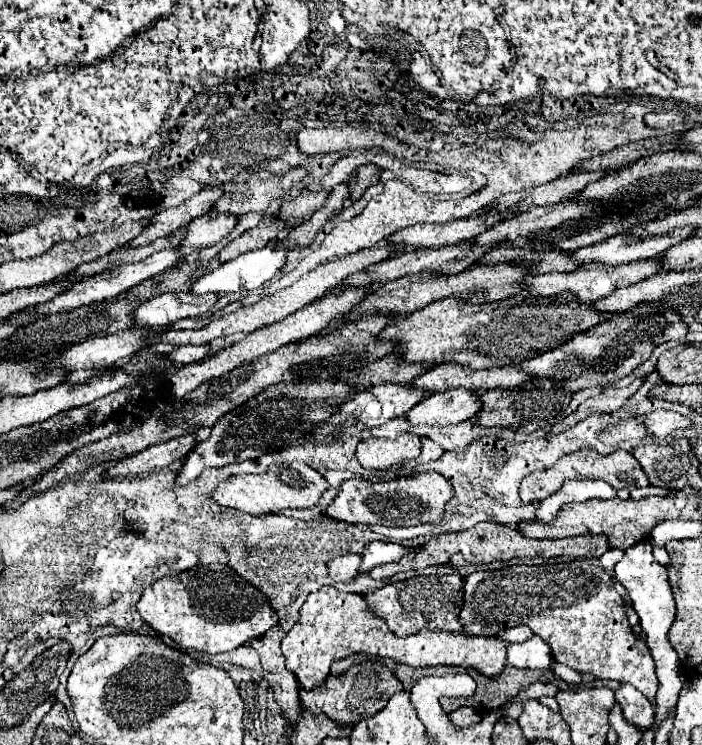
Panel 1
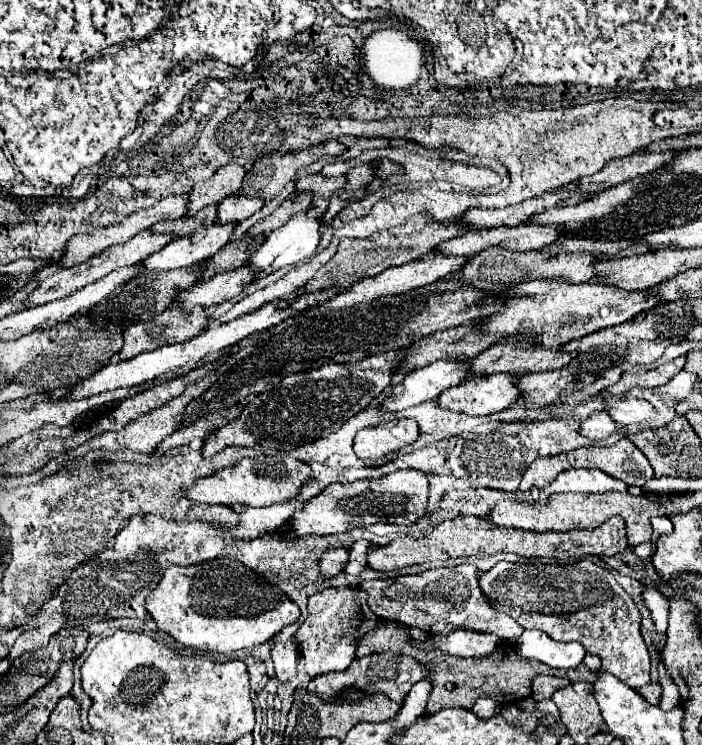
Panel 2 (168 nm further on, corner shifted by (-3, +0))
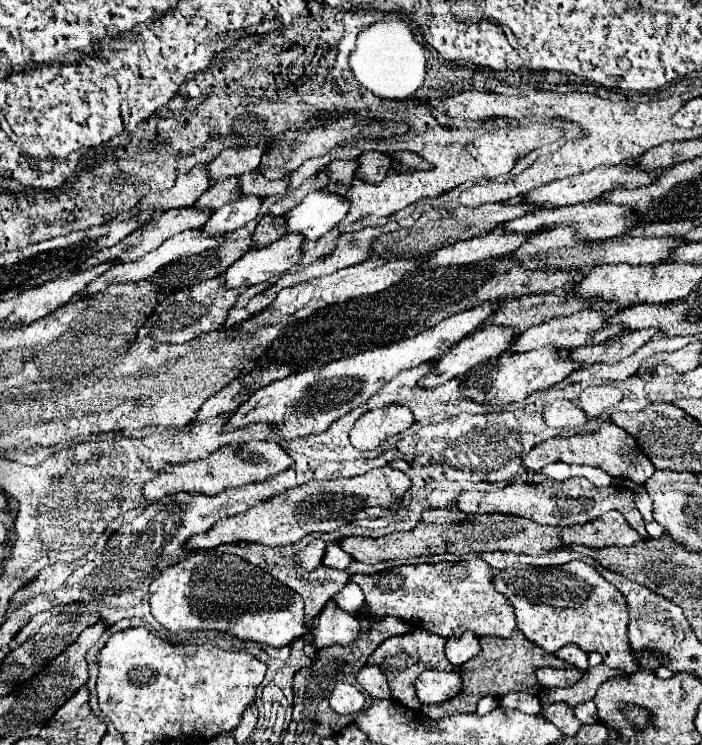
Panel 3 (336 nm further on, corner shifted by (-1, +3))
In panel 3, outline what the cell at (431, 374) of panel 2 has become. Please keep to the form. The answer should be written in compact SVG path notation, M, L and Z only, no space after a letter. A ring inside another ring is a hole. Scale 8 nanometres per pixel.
M493 325L475 331L473 335L465 337L461 343L457 343L449 353L445 353L439 359L437 369L433 373L429 373L421 381L421 385L423 387L441 385L443 381L465 375L473 365L483 363L483 361L507 351L513 345L513 341L517 339L517 335L519 333L511 327L493 327Z

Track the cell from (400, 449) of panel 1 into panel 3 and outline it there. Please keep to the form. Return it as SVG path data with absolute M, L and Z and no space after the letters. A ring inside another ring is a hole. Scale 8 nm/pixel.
M389 405L373 409L357 419L351 429L351 443L357 449L375 449L389 435L397 435L413 425L413 413L405 405Z

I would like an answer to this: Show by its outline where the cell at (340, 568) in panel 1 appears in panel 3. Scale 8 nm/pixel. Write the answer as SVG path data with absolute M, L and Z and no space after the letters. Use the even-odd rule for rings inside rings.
M313 539L307 547L303 547L301 551L295 551L295 561L297 565L301 565L307 571L313 571L321 565L321 559L325 555L325 541L323 539Z

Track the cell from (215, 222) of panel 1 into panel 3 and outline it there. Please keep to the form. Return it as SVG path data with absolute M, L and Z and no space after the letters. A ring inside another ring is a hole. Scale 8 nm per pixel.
M253 171L253 173L241 175L239 183L241 183L243 195L255 193L255 195L261 195L261 197L269 197L269 195L283 195L287 191L287 187L289 187L289 177L269 181L265 177L261 177L261 173Z

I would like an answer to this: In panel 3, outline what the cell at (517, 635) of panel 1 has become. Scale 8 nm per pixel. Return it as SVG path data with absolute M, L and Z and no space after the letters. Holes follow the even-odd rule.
M469 559L459 563L421 563L421 565L401 565L391 567L375 575L353 575L353 583L357 583L365 595L365 603L369 605L371 613L375 615L393 615L401 617L413 629L423 629L435 633L439 637L459 637L465 631L475 633L477 637L495 635L495 637L509 637L515 629L515 613L511 603L493 587L491 567L481 559Z

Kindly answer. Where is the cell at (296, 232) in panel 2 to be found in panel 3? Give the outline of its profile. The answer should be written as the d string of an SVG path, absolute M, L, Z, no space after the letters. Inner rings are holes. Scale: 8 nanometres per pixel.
M313 191L291 209L287 231L301 233L305 241L317 241L347 215L349 207L351 203L337 193Z

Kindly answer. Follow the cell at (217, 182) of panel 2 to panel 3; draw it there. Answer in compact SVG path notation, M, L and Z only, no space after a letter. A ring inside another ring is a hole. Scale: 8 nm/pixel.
M260 141L256 145L250 145L245 149L225 149L217 155L217 159L213 159L209 163L209 177L211 183L227 179L227 177L235 177L247 171L255 171L257 165L261 163L266 151L266 141Z

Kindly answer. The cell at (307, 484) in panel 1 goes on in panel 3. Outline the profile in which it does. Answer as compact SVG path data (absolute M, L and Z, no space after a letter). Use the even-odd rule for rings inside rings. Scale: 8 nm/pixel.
M253 441L253 443L233 443L217 449L207 459L187 461L181 465L165 465L157 473L157 477L149 479L143 485L143 497L147 499L161 499L171 493L203 493L203 495L217 495L227 487L241 487L257 481L265 481L267 477L285 471L291 467L293 459L273 441Z

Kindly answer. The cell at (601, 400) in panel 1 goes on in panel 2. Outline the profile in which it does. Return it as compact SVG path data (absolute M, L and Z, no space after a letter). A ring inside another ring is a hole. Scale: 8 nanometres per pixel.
M685 356L675 358L673 362L661 364L655 370L649 370L645 374L625 374L625 378L619 380L619 384L605 388L605 394L623 394L631 388L653 388L653 386L661 386L665 384L671 376L675 376L679 370L683 370L685 364Z

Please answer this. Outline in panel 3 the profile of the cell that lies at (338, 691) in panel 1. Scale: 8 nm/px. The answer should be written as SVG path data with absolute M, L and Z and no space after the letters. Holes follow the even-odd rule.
M415 629L409 635L401 635L401 637L391 637L389 641L381 643L375 653L369 657L371 665L379 665L381 671L387 675L389 679L389 687L393 691L393 697L409 707L419 711L421 709L421 701L415 695L415 679L427 671L427 669L437 669L437 671L453 671L455 667L447 661L445 657L445 641L443 637L437 637L433 633L425 633L421 629Z

